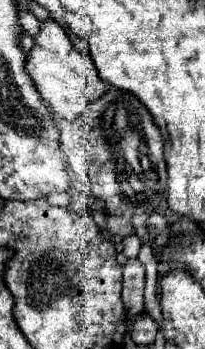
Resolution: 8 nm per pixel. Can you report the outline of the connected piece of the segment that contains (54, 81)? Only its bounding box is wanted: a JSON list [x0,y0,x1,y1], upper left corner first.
[26,20,110,122]

